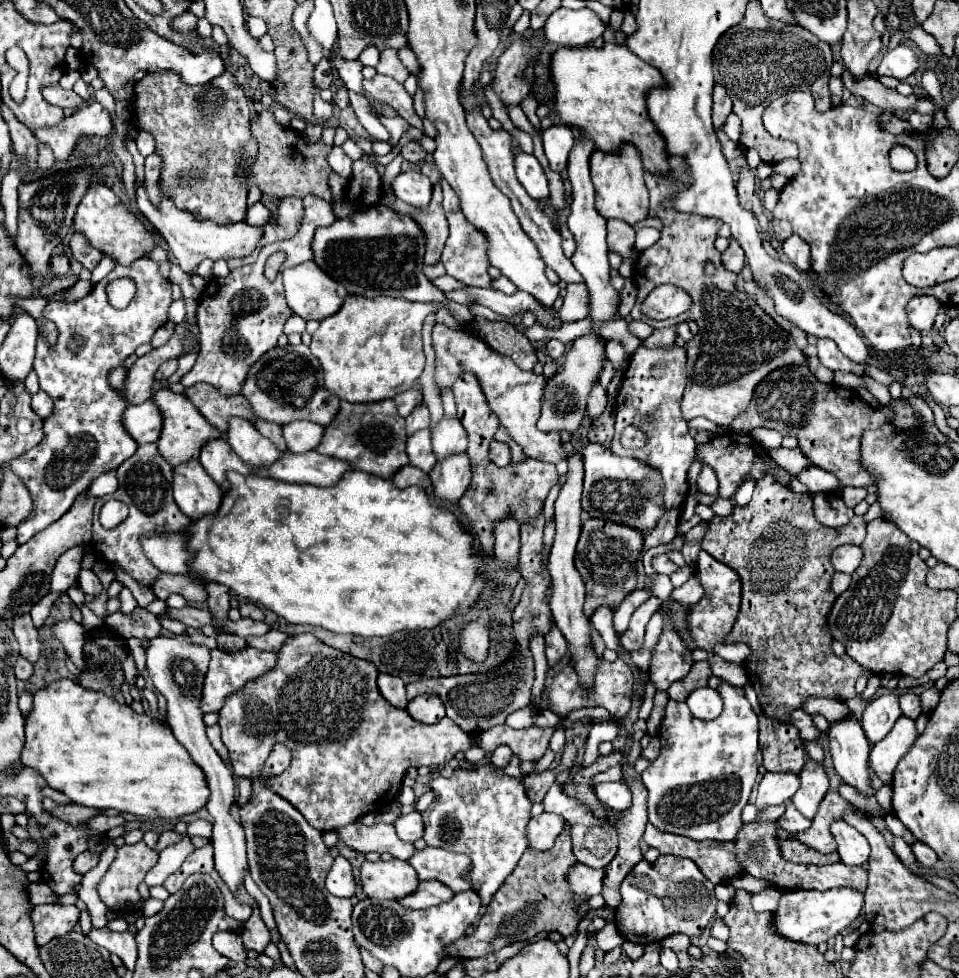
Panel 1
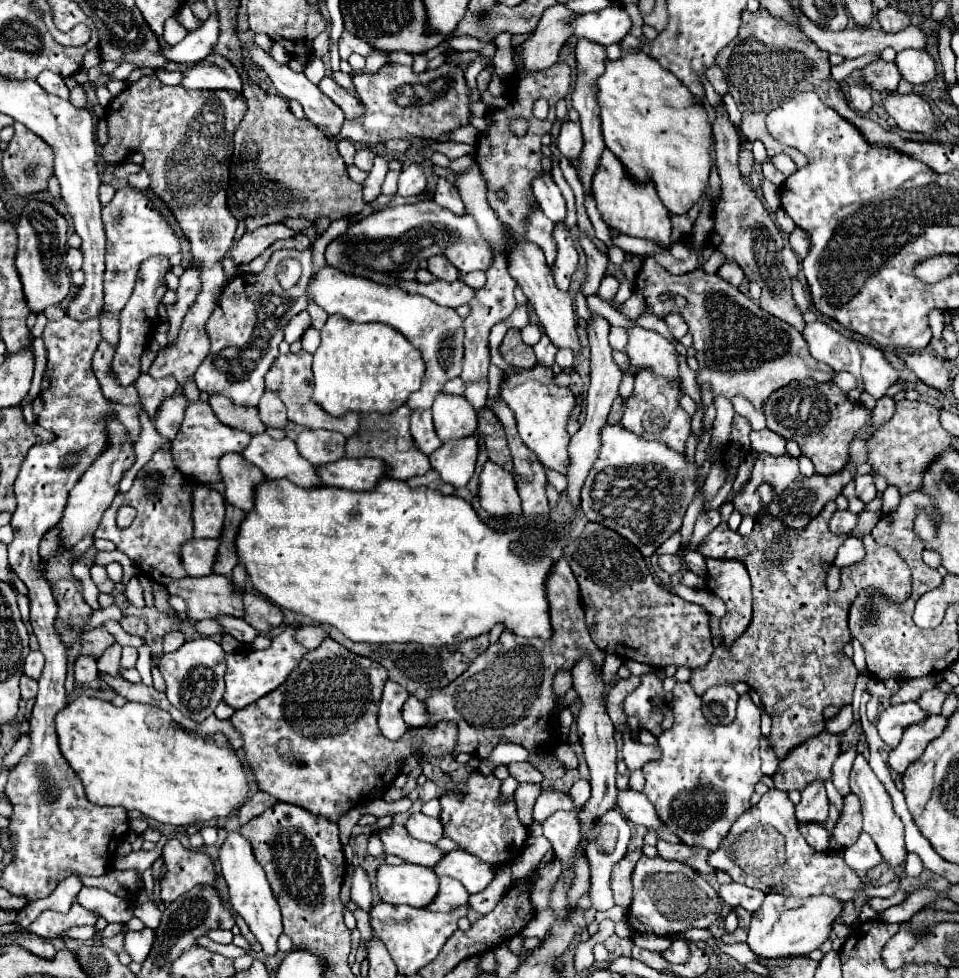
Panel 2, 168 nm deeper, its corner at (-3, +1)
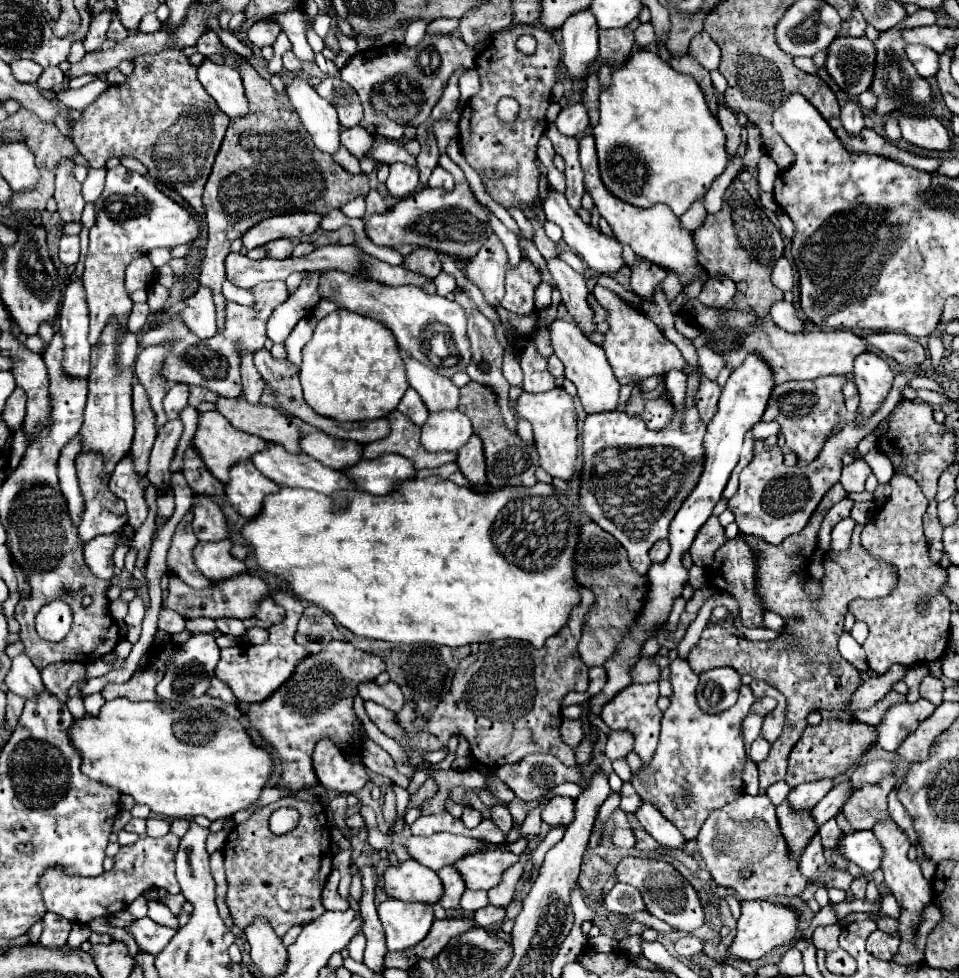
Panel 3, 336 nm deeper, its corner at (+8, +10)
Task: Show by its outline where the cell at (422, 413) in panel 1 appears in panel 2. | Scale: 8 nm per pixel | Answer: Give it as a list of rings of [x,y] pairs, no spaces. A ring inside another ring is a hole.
[[[323,267],[319,269],[313,279],[307,285],[307,301],[319,305],[325,309],[329,315],[343,315],[351,321],[357,323],[387,323],[401,331],[423,355],[427,371],[425,379],[419,391],[409,395],[407,405],[415,409],[431,409],[435,401],[435,393],[441,391],[441,385],[453,377],[459,377],[461,373],[461,359],[463,359],[463,319],[457,315],[455,309],[435,305],[433,301],[427,301],[423,295],[411,295],[399,287],[385,287],[385,285],[375,285],[373,281],[363,281],[361,277],[351,277],[345,273],[339,273],[339,269]],[[449,339],[451,347],[451,359],[445,359],[443,343]]]

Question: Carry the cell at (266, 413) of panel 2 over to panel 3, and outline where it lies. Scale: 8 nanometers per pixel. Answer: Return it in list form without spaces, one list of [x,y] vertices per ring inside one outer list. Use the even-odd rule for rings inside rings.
[[[240,352],[240,376],[242,376],[242,394],[246,396],[248,402],[260,402],[260,394],[264,390],[264,380],[254,368],[252,352]]]

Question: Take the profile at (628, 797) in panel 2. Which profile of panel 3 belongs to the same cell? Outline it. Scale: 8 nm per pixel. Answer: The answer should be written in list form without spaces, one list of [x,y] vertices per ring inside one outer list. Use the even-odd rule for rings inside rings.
[[[642,802],[640,810],[636,812],[636,820],[644,830],[650,832],[654,840],[658,840],[658,844],[666,848],[680,848],[680,850],[686,846],[686,838],[682,836],[682,832],[672,822],[668,822],[652,804]]]

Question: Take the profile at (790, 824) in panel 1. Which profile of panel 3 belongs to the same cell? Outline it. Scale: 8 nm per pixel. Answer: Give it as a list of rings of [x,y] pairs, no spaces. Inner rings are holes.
[[[816,834],[808,848],[804,850],[800,858],[800,872],[810,884],[826,886],[826,888],[838,888],[838,884],[850,884],[852,876],[846,870],[838,870],[830,864],[826,864],[824,848],[820,844],[820,836]]]

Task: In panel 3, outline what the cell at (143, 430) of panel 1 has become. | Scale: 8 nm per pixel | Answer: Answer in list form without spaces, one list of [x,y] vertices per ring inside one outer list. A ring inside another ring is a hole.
[[[174,384],[164,400],[164,408],[170,420],[178,418],[180,412],[188,406],[188,396],[190,396],[190,388],[186,384]]]

